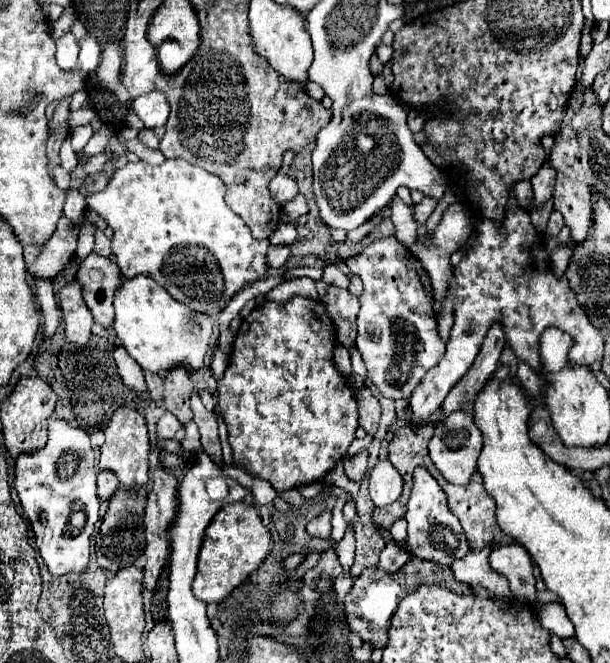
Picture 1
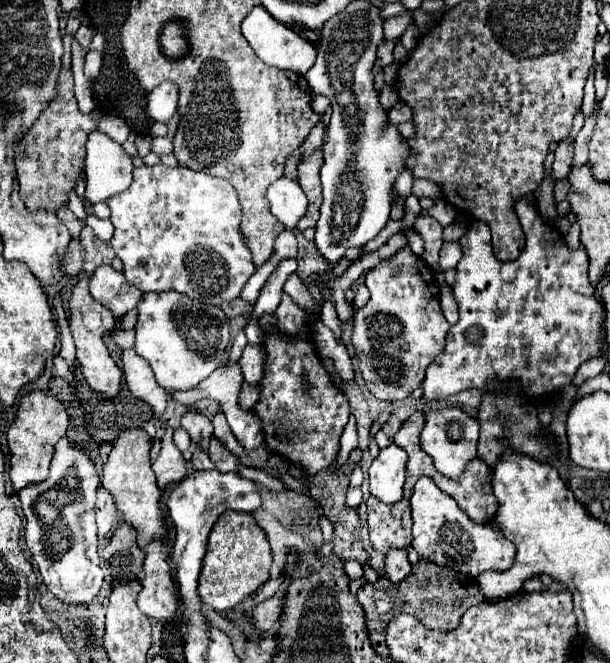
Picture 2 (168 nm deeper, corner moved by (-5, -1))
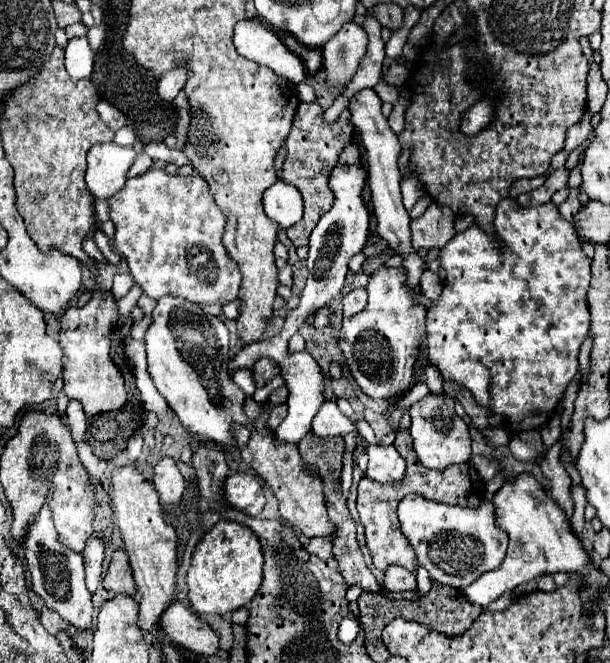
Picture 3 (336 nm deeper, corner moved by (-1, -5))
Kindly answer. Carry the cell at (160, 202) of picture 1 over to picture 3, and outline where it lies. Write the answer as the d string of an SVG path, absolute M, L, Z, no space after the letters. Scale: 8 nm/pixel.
M150 169L140 177L132 177L126 181L122 191L108 199L110 203L110 219L116 225L114 249L124 255L128 269L136 283L142 285L144 293L152 299L160 299L164 295L182 297L190 303L218 303L226 305L236 299L240 289L240 271L234 267L234 261L228 257L222 245L224 233L224 213L216 205L210 195L206 179L194 173L190 177L168 175L164 169Z

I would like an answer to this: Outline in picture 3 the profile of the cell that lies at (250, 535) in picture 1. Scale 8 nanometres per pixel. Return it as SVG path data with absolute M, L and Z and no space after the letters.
M218 521L196 545L186 575L190 609L198 615L226 615L246 607L262 583L262 547L258 537L240 523Z

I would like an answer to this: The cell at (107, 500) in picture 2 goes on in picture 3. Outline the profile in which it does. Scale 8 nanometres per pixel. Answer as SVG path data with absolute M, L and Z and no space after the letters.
M92 537L86 543L86 549L82 553L84 565L86 565L86 587L90 593L94 593L100 585L102 577L102 559L104 559L104 543L98 537Z

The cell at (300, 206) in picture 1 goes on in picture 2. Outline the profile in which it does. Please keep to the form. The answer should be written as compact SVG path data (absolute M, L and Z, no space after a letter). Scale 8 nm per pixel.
M320 149L302 155L302 161L298 165L298 183L302 185L302 189L308 197L308 209L298 223L300 231L304 231L308 227L314 227L316 221L318 221L318 211L320 211L320 205L322 205L320 167L322 167L322 151Z

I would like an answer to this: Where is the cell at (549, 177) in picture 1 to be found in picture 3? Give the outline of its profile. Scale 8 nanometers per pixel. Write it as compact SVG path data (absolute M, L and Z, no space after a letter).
M586 111L584 117L582 117L574 127L570 127L570 131L566 133L566 147L564 147L564 149L566 149L568 153L572 153L572 151L590 135L590 131L592 131L590 119L592 119L592 113Z

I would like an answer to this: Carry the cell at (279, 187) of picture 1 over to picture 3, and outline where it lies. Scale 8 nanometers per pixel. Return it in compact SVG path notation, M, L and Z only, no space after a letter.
M276 181L264 191L264 211L280 227L288 229L302 219L302 195L290 183Z

